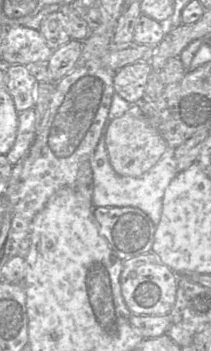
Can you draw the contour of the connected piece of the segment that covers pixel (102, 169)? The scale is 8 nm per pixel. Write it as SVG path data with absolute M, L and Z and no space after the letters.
M116 92L113 94L103 133L90 160L94 180L93 205L94 207L138 207L150 217L155 225L157 225L161 219L165 190L173 178L179 173L174 156L175 148L168 146L159 161L151 169L139 177L121 176L117 174L110 163L107 147L105 144L105 134L110 122L113 119L122 116L130 107L131 104L124 100L120 95L118 95Z

